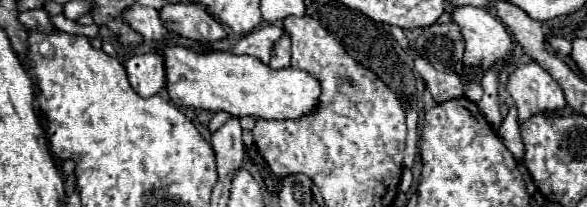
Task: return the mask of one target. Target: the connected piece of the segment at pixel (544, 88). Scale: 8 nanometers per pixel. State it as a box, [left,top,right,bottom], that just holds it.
[508,61,566,121]

